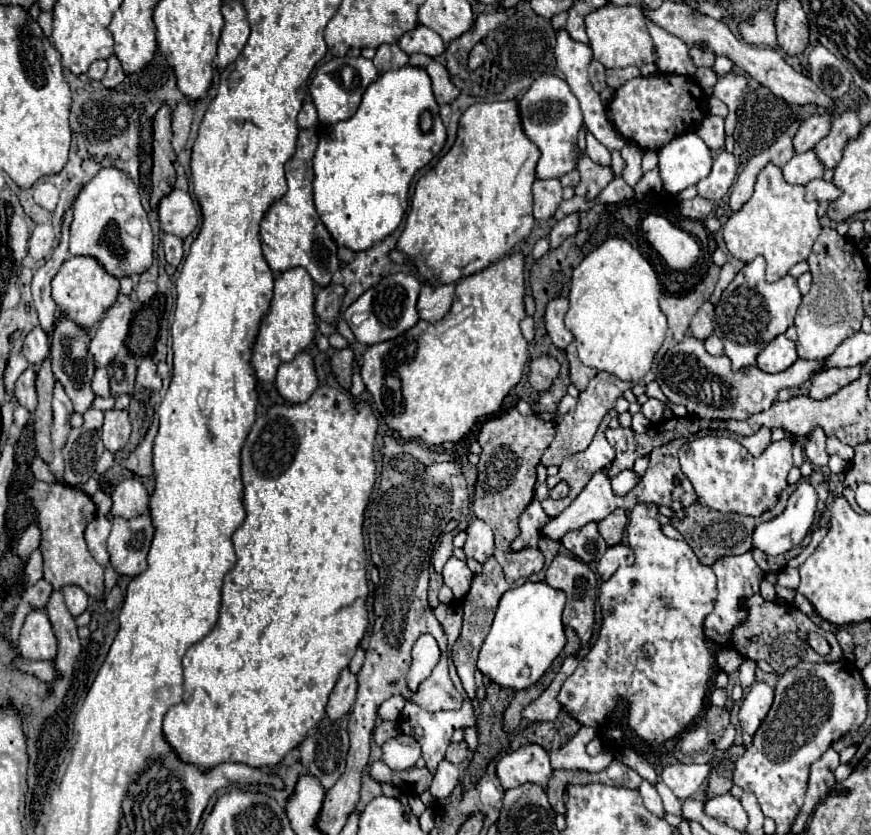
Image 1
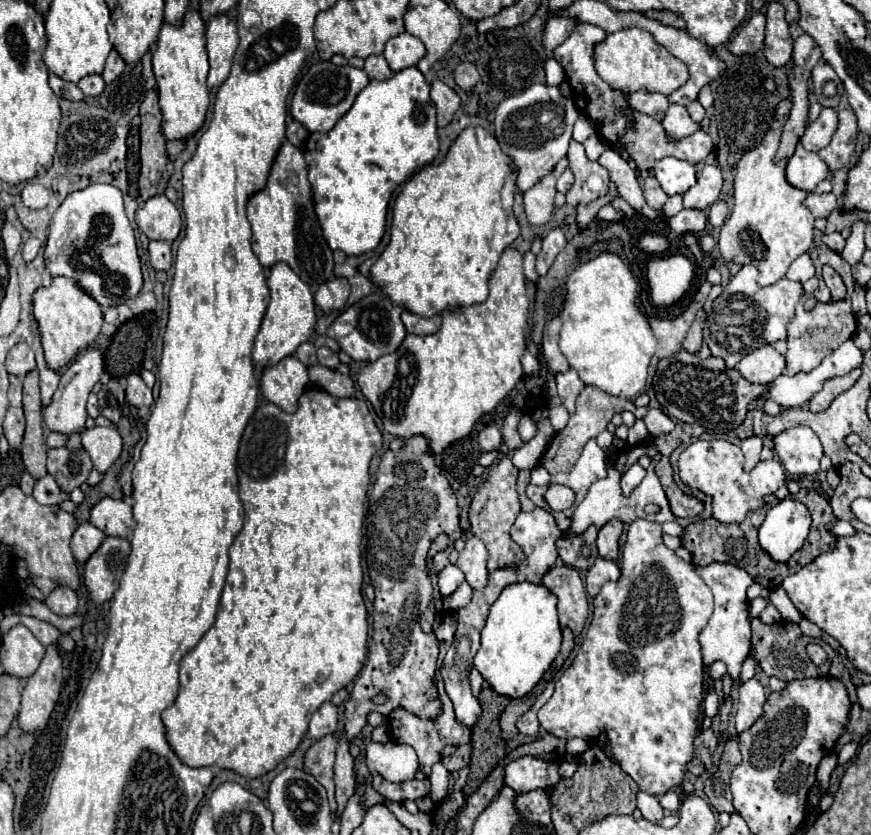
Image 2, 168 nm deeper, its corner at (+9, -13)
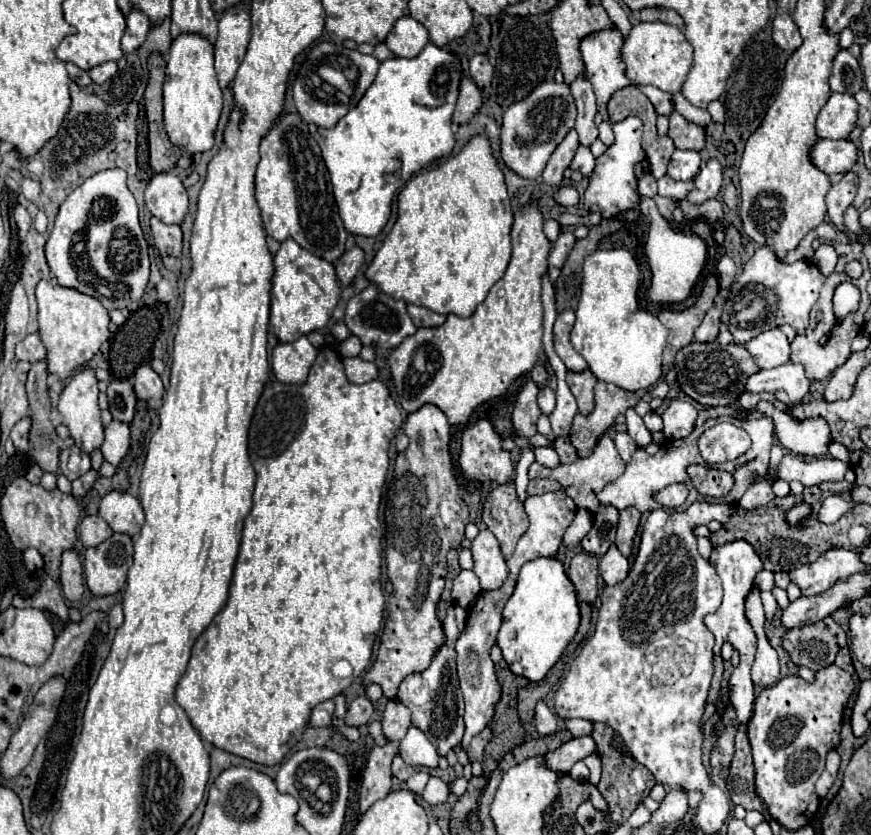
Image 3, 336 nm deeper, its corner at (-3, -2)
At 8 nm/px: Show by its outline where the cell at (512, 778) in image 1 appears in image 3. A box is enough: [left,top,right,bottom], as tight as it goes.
[542,736,596,774]

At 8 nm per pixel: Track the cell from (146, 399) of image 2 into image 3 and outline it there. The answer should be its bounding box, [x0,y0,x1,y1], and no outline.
[134,364,164,400]

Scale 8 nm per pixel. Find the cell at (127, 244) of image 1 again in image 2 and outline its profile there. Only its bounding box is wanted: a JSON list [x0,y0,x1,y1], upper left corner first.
[44,183,142,309]

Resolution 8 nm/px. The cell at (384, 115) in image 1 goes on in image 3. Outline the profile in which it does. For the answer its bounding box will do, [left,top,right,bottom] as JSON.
[314,44,462,236]

